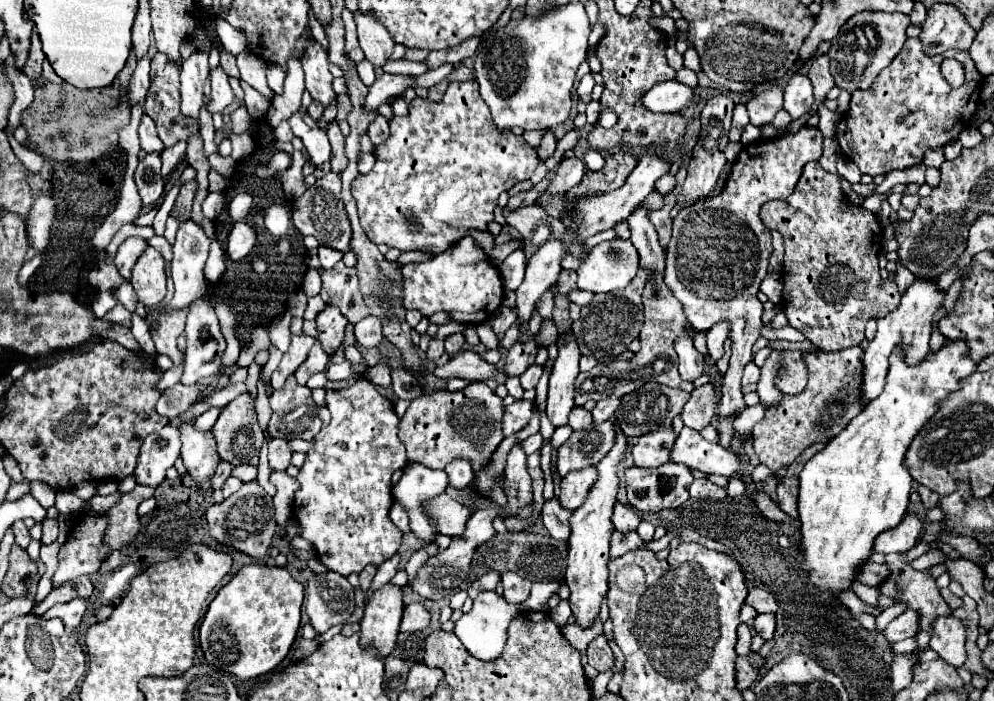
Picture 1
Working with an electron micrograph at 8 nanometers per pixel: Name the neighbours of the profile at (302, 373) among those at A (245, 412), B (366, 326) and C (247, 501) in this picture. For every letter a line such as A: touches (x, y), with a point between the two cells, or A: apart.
A: apart
B: apart
C: apart

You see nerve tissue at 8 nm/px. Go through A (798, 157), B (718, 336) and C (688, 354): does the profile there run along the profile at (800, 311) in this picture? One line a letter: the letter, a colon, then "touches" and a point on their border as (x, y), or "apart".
A: touches (781, 199)
B: apart
C: apart

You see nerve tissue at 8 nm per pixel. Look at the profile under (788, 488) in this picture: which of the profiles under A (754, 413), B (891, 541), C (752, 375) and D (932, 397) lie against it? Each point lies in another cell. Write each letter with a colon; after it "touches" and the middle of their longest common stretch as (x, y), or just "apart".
A: apart
B: apart
C: apart
D: touches (799, 475)

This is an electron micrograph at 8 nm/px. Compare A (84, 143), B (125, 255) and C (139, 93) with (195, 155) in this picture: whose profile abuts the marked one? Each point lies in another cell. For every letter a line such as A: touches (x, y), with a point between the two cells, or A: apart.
A: apart
B: apart
C: apart

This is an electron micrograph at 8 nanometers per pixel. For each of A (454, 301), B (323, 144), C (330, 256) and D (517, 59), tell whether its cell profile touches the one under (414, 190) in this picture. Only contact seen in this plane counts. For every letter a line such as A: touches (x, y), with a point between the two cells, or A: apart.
A: touches (450, 244)
B: apart
C: apart
D: touches (488, 108)

